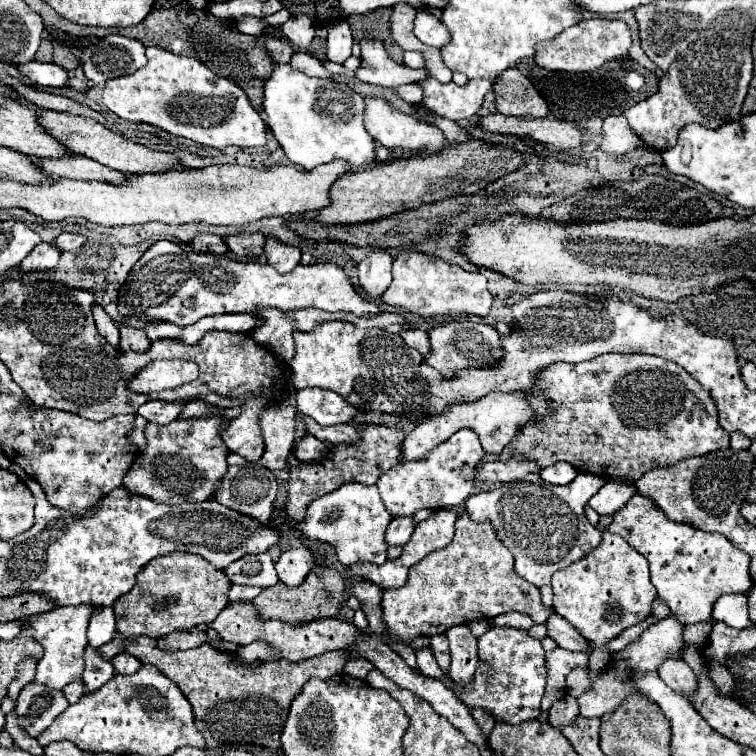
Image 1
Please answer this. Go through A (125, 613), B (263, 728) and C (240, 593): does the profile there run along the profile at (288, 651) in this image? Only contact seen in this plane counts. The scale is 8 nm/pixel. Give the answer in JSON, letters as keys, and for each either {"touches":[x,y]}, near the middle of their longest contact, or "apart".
{"A":{"touches":[219,613]},"B":{"touches":[312,657]},"C":{"touches":[241,600]}}

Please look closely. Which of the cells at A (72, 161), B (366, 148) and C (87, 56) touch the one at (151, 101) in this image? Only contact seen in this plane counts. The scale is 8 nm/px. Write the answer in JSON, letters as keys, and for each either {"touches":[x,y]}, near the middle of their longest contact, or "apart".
{"A":"apart","B":{"touches":[263,117]},"C":{"touches":[131,72]}}

